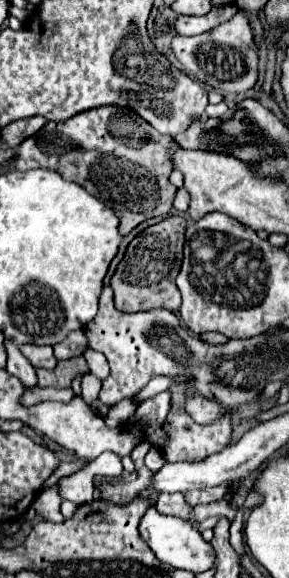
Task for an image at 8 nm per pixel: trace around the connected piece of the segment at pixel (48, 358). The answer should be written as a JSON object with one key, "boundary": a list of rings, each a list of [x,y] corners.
{"boundary":[[[20,345],[20,353],[34,365],[44,369],[56,367],[56,357],[52,353],[52,347],[40,347],[40,345]]]}

